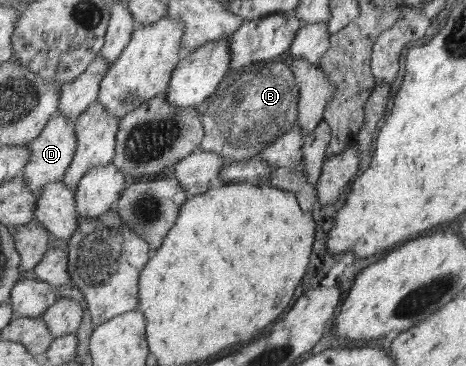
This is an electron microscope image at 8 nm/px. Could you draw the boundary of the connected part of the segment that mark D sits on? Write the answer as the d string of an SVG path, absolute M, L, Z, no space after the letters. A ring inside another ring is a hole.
M59 112L49 121L45 132L29 144L31 158L26 166L24 177L26 183L38 197L48 184L63 180L68 168L73 164L78 147L78 136L74 131L74 125L74 120L68 119L62 112Z

